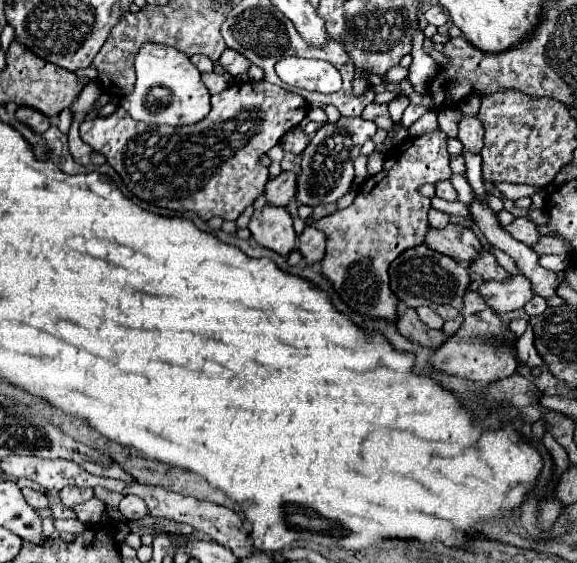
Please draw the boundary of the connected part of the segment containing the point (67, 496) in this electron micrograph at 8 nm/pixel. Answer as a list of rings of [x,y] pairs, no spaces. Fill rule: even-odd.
[[[62,488],[60,490],[60,500],[68,508],[72,508],[74,504],[82,504],[82,502],[90,500],[92,496],[94,496],[92,488]]]

